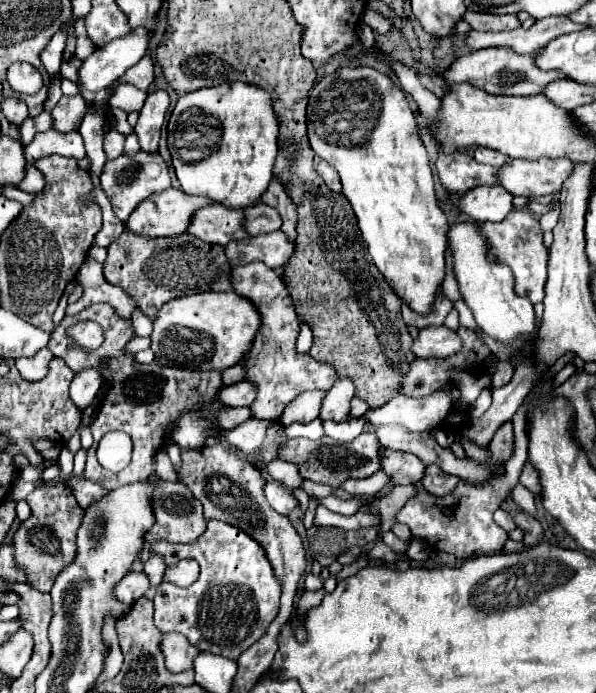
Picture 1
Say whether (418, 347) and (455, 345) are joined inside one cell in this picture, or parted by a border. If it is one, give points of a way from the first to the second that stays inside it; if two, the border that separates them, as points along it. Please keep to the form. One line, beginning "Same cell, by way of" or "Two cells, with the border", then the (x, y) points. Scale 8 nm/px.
Same cell, by way of (436, 349)

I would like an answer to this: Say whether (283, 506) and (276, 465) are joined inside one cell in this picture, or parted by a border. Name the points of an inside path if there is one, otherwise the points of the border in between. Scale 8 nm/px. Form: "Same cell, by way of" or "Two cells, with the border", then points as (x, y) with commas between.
Two cells, with the border (269, 479), (275, 482), (279, 482), (279, 484), (282, 484), (283, 486), (292, 489)

